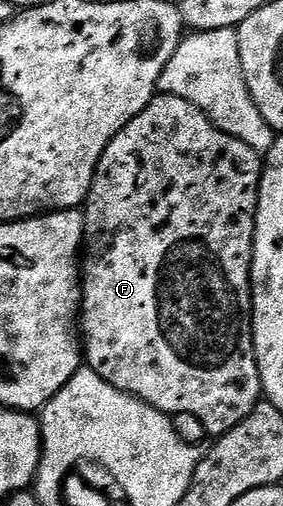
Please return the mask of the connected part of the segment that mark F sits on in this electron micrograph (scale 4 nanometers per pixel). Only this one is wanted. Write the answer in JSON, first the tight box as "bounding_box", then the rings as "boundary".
{"bounding_box":[80,94,263,436],"boundary":[[[158,94],[108,144],[94,173],[90,195],[84,203],[86,232],[84,261],[80,266],[82,308],[80,326],[84,331],[84,362],[112,388],[147,402],[160,413],[173,416],[188,412],[200,416],[207,435],[221,436],[243,422],[263,401],[262,381],[254,355],[254,329],[250,308],[250,263],[254,261],[254,225],[258,211],[258,185],[262,179],[263,159],[248,144],[228,136],[200,108],[180,100],[180,96]]]}

